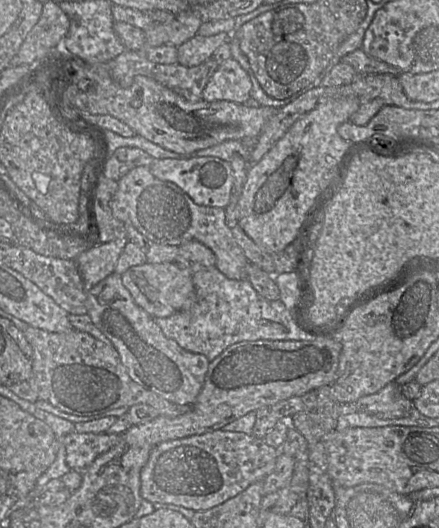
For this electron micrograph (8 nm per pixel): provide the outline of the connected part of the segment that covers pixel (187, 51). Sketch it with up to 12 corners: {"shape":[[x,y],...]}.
{"shape":[[196,34],[177,47],[177,62],[193,67],[211,58],[232,34]]}

